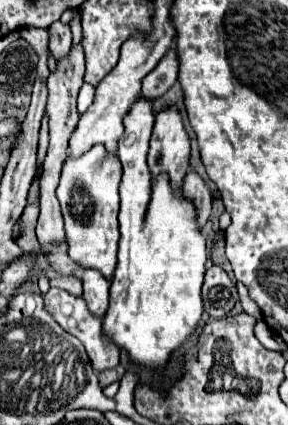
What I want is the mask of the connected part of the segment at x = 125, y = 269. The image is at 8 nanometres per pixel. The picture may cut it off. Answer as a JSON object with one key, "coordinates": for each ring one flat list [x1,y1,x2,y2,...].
{"coordinates":[[137,95,123,119,125,133,119,139,119,159,123,163,123,181,119,187,119,261,111,281,111,299,103,329,135,363,161,369,171,351,183,345,201,319,207,241,197,225,197,207,183,195,183,189,173,189,167,173,159,173,151,183,147,151,153,121,153,99]]}

